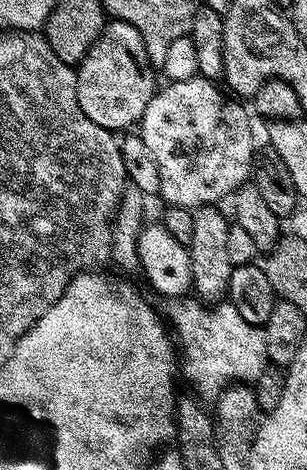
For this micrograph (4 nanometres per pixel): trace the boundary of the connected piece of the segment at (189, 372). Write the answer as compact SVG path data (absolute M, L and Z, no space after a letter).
M169 300L162 313L174 330L182 354L182 373L188 376L189 383L196 388L195 396L215 399L230 384L255 383L258 375L262 375L269 364L263 328L246 323L239 315L238 308L230 303L216 303L209 307L199 300L188 300Z

